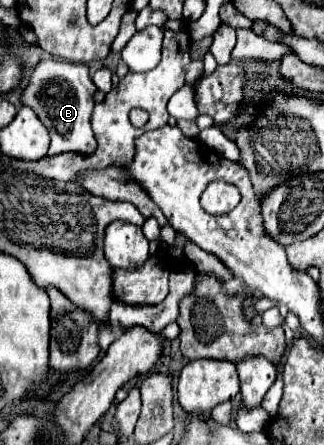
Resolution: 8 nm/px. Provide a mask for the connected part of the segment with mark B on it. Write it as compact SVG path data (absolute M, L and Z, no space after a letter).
M48 59L42 61L34 71L30 85L22 93L22 103L32 107L40 121L48 127L50 131L50 155L60 155L60 153L82 153L90 155L96 149L96 139L90 127L90 115L94 109L94 95L96 87L88 75L88 67L82 63L70 63L70 61L56 61Z

